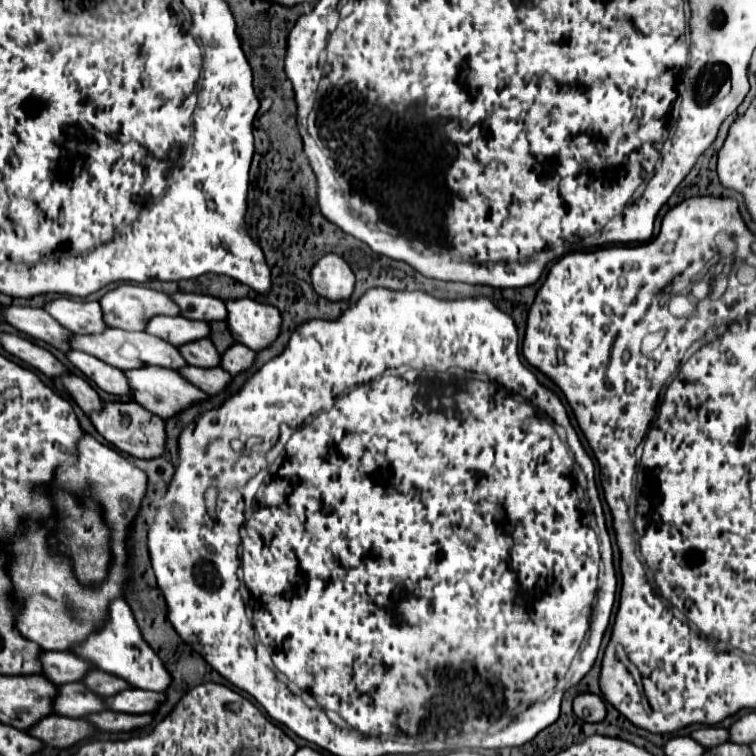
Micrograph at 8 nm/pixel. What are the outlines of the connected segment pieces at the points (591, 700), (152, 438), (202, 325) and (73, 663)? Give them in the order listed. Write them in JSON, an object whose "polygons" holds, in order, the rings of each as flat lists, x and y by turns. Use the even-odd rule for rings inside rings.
{"polygons":[[[578,694,574,698,574,714,584,722,602,722,606,716,604,700,596,694]],[[108,400,102,402,102,410,90,412,88,414,94,428,112,444,116,446,120,452,126,452,130,456,136,458,156,458,164,452,164,420,148,410,144,410,142,406,138,406,136,402,118,402,118,400]],[[152,316,144,330,170,342,172,346,180,346,184,342,194,342,208,336,210,326,206,322,188,320,184,316]],[[42,652,40,654,42,676,60,686,66,682,78,682,88,672,88,662,76,658,70,652]]]}

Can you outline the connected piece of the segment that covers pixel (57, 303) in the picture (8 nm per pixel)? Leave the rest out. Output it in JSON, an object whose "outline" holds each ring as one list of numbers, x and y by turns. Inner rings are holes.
{"outline":[[54,298,44,304,44,310,60,322,66,330,74,334,98,334,106,330,106,324,102,322,102,310,98,302,78,300,78,298]]}

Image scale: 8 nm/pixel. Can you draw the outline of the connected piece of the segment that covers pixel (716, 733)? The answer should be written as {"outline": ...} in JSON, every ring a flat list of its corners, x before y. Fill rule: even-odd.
{"outline":[[704,726,704,728,694,730,690,734,690,738,696,740,698,744,702,744,704,748,710,748,710,746,726,742,728,740,728,732,722,726]]}

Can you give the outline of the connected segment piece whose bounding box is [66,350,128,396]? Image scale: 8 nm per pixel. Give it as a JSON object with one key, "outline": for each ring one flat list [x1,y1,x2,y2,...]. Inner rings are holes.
{"outline":[[70,350,66,352,66,358,88,378,92,380,98,388,102,388,108,394,128,394,128,382,122,374,122,370,108,366,106,362,86,354,86,352,78,352,78,350]]}

